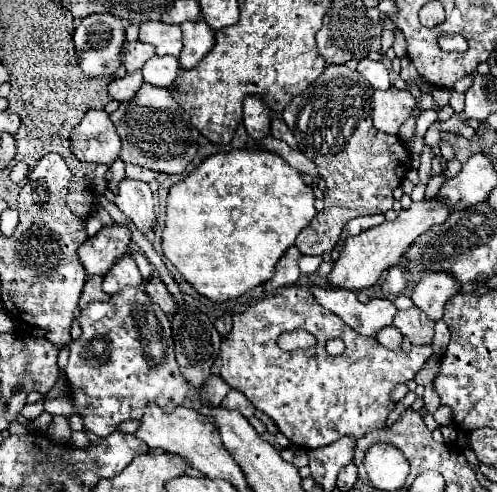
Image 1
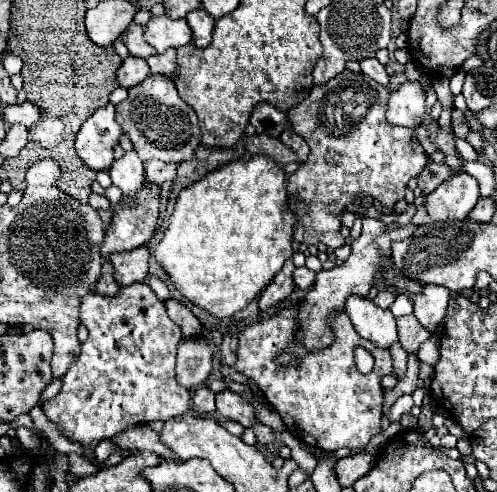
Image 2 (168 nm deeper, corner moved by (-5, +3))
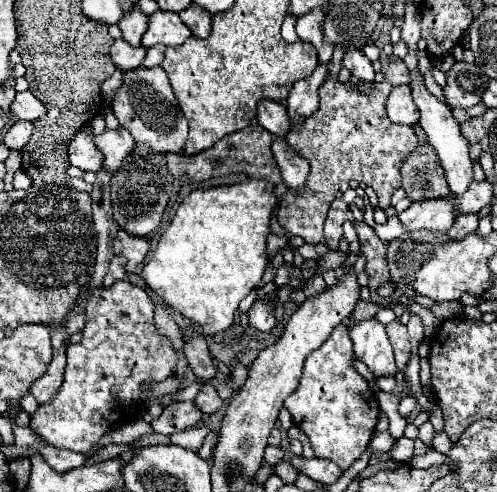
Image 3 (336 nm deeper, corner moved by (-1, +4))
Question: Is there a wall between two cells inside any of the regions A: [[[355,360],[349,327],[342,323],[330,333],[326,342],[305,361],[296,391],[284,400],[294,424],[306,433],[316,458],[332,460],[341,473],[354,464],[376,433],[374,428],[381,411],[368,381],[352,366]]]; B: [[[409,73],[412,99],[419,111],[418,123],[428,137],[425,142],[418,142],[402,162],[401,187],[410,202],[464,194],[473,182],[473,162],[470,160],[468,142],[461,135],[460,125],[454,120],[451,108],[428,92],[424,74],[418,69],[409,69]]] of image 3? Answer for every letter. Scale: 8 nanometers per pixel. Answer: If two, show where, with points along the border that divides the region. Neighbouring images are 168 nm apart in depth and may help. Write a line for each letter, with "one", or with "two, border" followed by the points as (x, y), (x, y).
A: one
B: two, border (427, 138), (440, 162), (451, 194)

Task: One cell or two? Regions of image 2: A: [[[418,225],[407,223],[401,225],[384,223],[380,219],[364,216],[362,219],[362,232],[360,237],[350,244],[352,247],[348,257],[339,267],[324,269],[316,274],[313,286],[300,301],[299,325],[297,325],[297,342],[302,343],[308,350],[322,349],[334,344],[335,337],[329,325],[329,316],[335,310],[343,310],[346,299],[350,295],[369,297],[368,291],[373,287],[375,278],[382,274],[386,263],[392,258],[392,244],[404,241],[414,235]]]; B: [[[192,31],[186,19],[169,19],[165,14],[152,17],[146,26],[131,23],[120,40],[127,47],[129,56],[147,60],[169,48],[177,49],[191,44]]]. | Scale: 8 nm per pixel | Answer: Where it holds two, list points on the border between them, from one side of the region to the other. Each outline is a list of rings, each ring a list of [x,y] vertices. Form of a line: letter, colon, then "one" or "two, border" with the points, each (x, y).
A: one
B: two, border (143, 26), (144, 38), (157, 53)

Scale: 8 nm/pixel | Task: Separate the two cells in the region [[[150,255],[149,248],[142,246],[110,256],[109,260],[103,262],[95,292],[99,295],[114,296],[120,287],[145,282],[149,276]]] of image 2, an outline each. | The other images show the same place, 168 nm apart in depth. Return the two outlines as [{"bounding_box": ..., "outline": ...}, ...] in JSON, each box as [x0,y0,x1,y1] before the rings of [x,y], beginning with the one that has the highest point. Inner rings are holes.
[{"bounding_box":[110,246,151,287],"outline":[[[146,246],[116,253],[110,256],[114,269],[114,279],[120,287],[127,287],[133,283],[145,282],[149,276],[149,259],[151,251]]]},{"bounding_box":[95,260,120,296],"outline":[[[105,260],[101,268],[101,275],[96,282],[95,292],[99,295],[114,296],[118,293],[120,286],[114,279],[114,269],[111,261]]]}]

